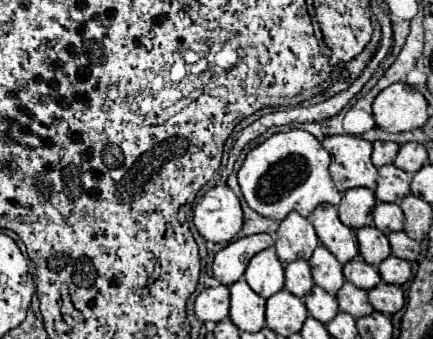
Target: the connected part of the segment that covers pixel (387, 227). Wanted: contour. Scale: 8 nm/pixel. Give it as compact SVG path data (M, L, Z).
M377 203L375 211L373 211L373 221L375 227L379 231L383 231L385 235L393 233L393 231L401 231L403 229L403 211L399 205L395 203Z

